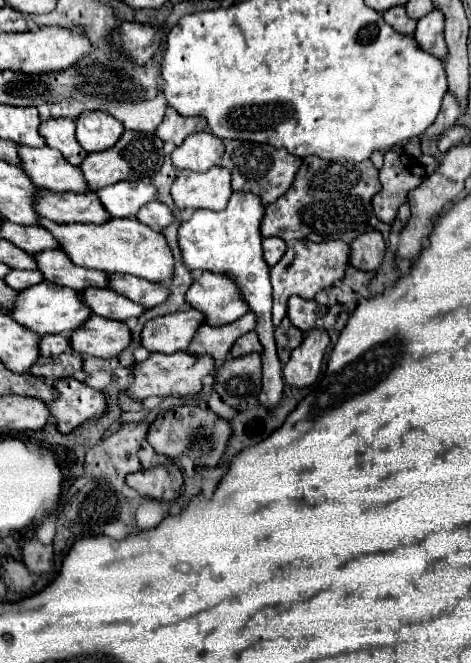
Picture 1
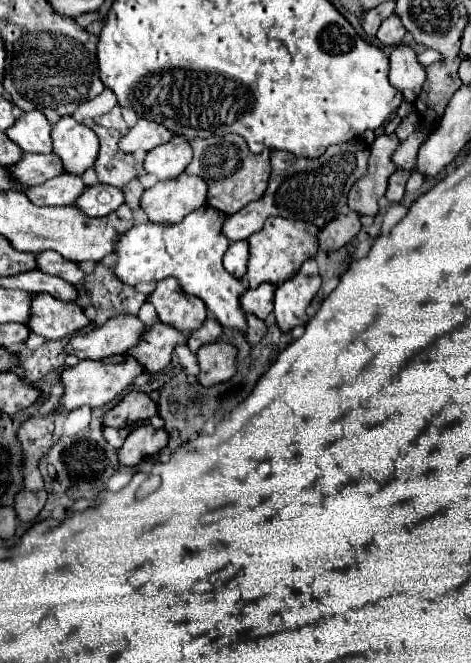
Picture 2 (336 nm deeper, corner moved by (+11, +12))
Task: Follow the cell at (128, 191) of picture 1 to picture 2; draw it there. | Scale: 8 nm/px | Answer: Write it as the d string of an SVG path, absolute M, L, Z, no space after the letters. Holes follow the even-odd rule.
M55 176L43 184L27 186L25 196L37 206L69 206L77 200L83 188L81 176Z

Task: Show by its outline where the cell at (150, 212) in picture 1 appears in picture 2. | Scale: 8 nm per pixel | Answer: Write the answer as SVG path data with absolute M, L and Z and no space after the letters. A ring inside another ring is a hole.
M93 184L89 188L83 188L81 196L75 200L75 208L79 208L85 216L101 218L109 212L117 210L125 202L123 192L119 188L107 186L107 184Z

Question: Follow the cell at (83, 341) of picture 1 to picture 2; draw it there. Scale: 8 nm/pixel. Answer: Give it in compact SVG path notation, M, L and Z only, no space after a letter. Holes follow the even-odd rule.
M35 294L31 300L31 316L27 328L45 340L73 336L85 328L89 320L75 302L63 302L49 294Z

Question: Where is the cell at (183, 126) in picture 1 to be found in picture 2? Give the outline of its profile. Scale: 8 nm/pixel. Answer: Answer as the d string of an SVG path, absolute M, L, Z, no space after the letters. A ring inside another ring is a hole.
M141 118L129 132L119 140L119 148L127 154L133 154L135 150L149 152L155 146L161 146L171 140L171 132L167 128L161 128L159 124L153 124L145 118Z

